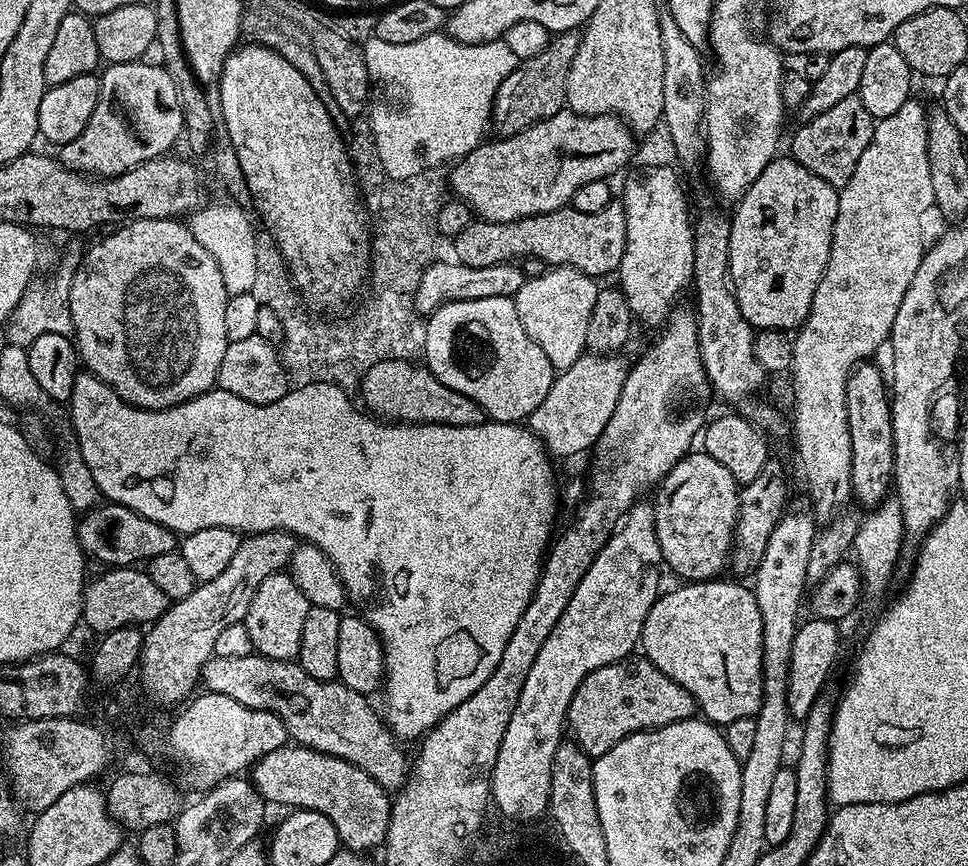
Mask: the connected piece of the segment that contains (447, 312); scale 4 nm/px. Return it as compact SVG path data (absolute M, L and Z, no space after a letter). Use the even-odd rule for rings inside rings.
M511 296L502 298L474 298L473 300L455 300L446 302L441 308L435 308L427 317L428 324L423 325L425 334L423 363L450 390L458 390L458 394L466 394L466 398L474 398L482 406L485 417L497 424L514 424L527 421L538 406L542 406L542 398L550 394L550 386L554 379L554 369L550 358L539 348L538 342L522 330L522 322L518 322L516 301Z

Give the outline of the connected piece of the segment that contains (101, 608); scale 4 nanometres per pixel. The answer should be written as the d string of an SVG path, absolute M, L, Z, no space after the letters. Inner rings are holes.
M112 566L101 576L87 581L84 589L82 620L96 631L96 634L113 632L119 628L151 626L169 606L168 596L154 583L147 571L136 566Z

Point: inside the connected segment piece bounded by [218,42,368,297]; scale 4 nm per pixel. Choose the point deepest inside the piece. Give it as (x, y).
(293, 161)

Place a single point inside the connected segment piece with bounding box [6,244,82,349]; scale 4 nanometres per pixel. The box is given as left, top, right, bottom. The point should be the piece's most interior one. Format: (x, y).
(44, 308)

